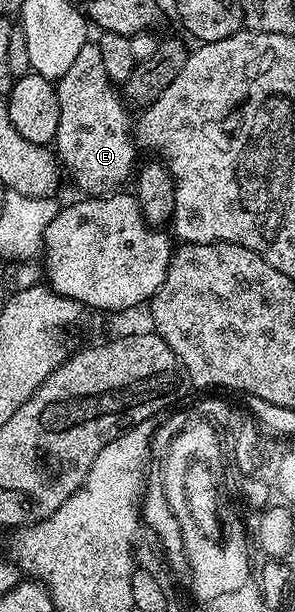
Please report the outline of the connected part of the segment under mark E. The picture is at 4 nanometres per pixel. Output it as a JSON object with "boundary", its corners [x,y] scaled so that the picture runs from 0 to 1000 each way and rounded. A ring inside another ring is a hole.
{"boundary":[[[295,70],[275,78],[244,109],[190,132],[190,144],[203,168],[203,208],[180,235],[197,237],[190,255],[207,275],[251,294],[268,317],[356,322],[410,310],[424,304],[414,301],[427,294],[437,297],[461,283],[461,224],[447,216],[444,180],[403,147],[400,152],[386,147],[397,144],[366,116],[353,116],[329,70]]]}

